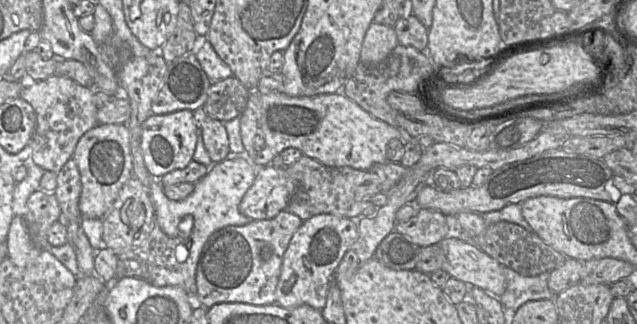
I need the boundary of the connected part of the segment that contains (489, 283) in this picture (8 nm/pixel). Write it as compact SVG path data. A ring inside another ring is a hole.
M446 237L438 243L444 253L442 270L451 277L474 285L494 297L506 290L501 264L477 246L460 238Z

